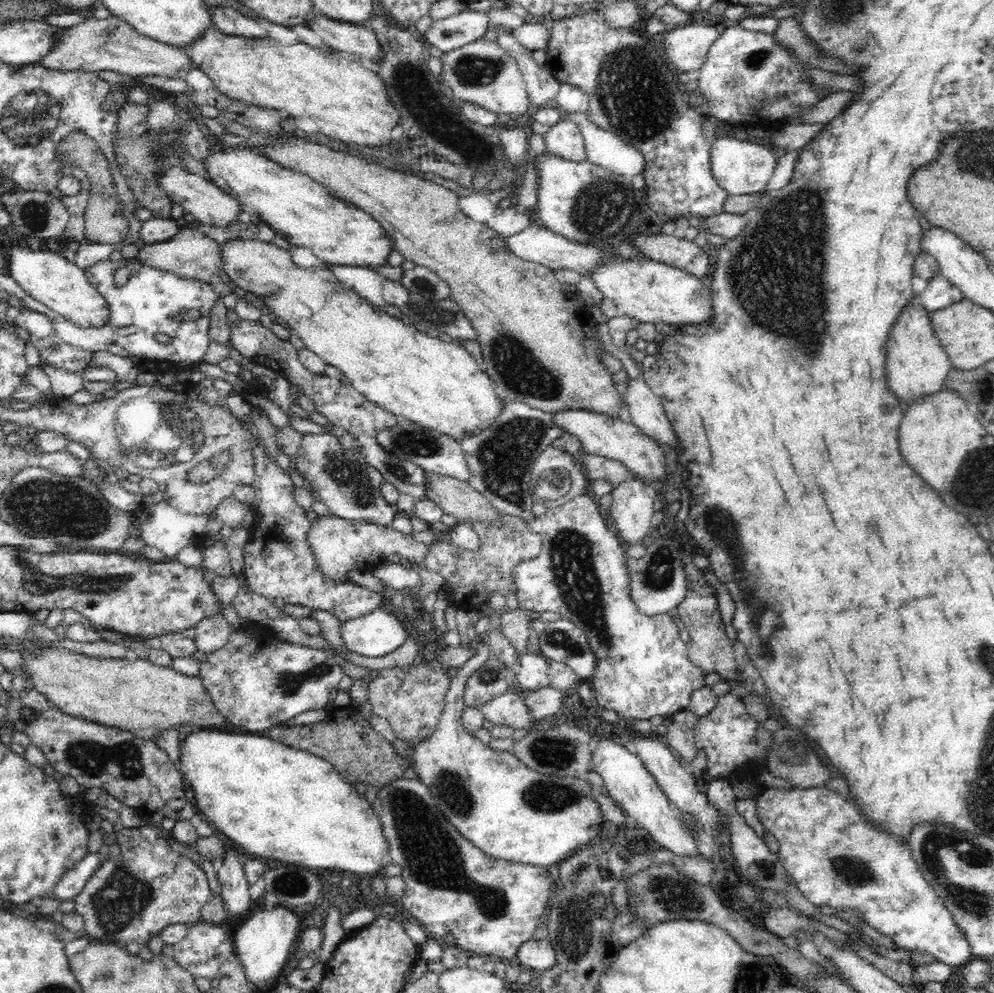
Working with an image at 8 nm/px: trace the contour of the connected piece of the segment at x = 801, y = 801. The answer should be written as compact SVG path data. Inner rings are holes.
M818 786L814 788L774 788L759 787L759 792L752 797L756 800L756 816L764 825L764 829L768 830L772 836L780 843L780 851L777 853L780 862L785 867L788 875L796 881L797 887L801 890L803 896L812 902L815 906L828 905L838 910L846 910L855 908L862 911L863 919L868 926L872 926L874 930L878 930L880 934L888 936L896 946L897 950L904 950L909 953L926 953L931 954L938 962L943 962L955 968L956 970L968 961L976 958L972 953L972 947L968 945L966 934L956 926L955 919L948 912L947 906L940 900L936 891L930 887L930 884L924 879L912 853L909 844L904 842L905 838L892 838L892 834L880 834L880 830L872 830L872 826L868 826L868 822L864 822L864 818L860 818L860 810L853 806L847 799L844 799L839 793L828 789L826 786Z

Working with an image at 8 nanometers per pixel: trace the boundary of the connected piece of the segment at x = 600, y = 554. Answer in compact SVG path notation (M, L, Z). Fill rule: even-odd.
M588 494L576 495L562 506L551 506L539 516L542 520L542 552L536 558L512 568L519 609L534 612L557 612L579 626L595 651L595 672L588 678L596 702L606 710L618 713L618 720L663 720L684 710L692 692L706 685L706 672L688 656L687 644L680 639L673 613L642 614L631 599L631 577L628 574L626 548L606 526L600 508Z

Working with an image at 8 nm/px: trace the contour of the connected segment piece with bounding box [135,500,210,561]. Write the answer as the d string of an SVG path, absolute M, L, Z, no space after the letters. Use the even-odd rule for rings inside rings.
M165 500L142 506L142 510L135 512L135 519L141 526L141 538L147 547L158 548L160 552L167 556L164 560L174 560L180 549L194 545L206 545L204 532L208 526L208 515L187 515L181 513L178 509L170 506Z

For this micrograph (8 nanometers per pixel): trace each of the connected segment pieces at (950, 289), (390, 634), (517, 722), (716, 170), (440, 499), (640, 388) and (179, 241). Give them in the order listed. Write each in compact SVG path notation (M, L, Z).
M940 274L930 278L927 287L919 296L921 306L930 313L940 311L963 299L962 291Z
M376 608L372 613L346 621L340 627L340 634L348 651L378 658L400 648L406 636L410 636L410 628L406 630L406 624L402 626L392 612Z
M505 691L493 701L480 704L479 708L486 720L498 726L510 726L513 730L526 728L535 721L520 693Z
M721 134L712 143L710 149L711 169L716 182L727 191L728 195L757 194L762 192L775 171L777 162L774 148L754 144L749 140L739 140Z
M427 472L426 499L433 500L444 514L451 514L458 524L472 521L497 521L503 514L491 505L478 490L470 486L470 482L444 477L440 474Z
M623 373L626 380L626 404L628 405L631 423L635 424L640 432L656 438L669 452L678 449L679 442L672 430L660 398L647 386L647 382L639 376L631 378Z
M182 228L169 241L145 244L138 249L137 259L146 266L153 266L166 272L171 272L180 278L193 278L206 284L211 284L220 298L235 291L220 278L221 262L219 255L220 244L200 230Z

